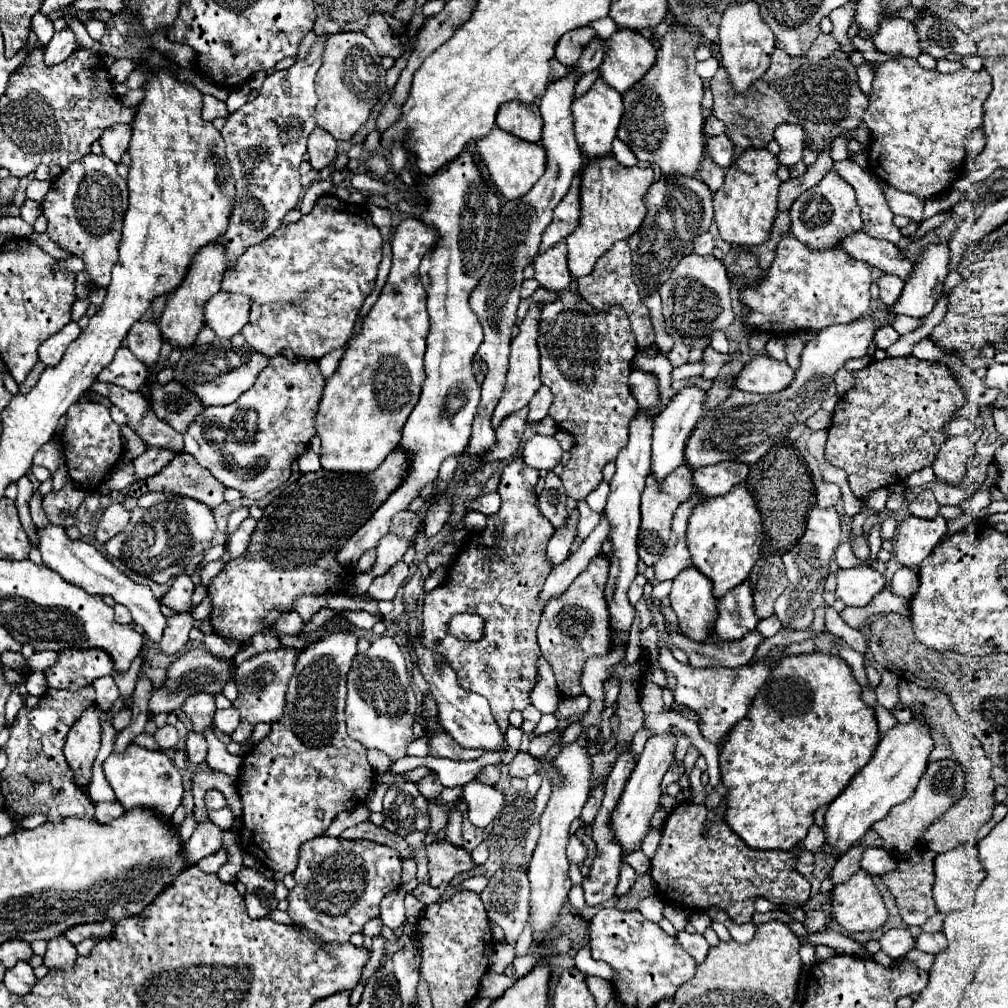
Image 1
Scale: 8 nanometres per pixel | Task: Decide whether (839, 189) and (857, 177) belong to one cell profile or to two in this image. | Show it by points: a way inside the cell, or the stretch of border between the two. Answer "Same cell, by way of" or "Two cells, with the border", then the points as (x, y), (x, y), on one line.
Two cells, with the border (833, 167), (834, 171), (837, 171), (837, 174), (855, 190), (863, 221), (862, 231)

